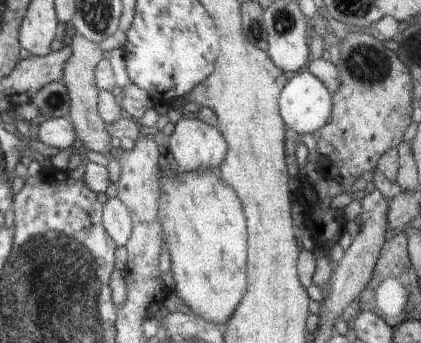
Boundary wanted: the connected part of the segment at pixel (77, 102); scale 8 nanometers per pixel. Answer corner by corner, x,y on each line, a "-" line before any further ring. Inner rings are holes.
81,33
71,34
71,57
64,65
64,76
62,82
70,95
70,120
72,121
78,144
87,147
89,151
101,153
110,157
111,143
105,129
105,122
99,112
99,87
95,79
96,67
101,59
99,47
91,39
85,39

